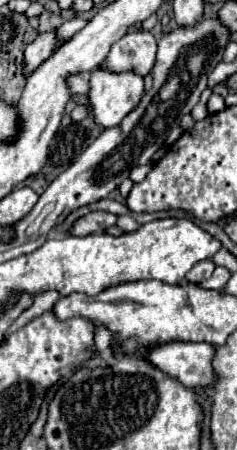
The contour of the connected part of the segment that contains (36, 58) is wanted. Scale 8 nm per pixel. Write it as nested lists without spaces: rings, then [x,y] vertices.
[[[56,29],[40,33],[24,51],[24,73],[30,75],[42,61],[46,61],[56,47]]]

